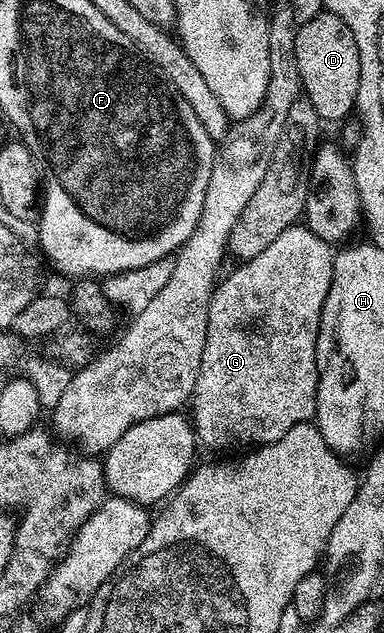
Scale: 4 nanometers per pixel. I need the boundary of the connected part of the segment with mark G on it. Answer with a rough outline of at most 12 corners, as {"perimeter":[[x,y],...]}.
{"perimeter":[[288,227],[213,289],[202,448],[317,413],[335,251]]}

